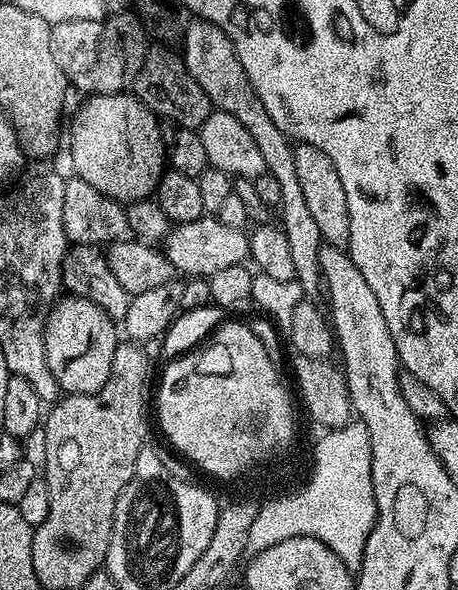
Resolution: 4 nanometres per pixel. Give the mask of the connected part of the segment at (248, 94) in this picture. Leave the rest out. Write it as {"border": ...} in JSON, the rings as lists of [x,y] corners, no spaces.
{"border":[[[192,19],[181,41],[181,55],[189,74],[193,74],[194,80],[197,81],[197,86],[205,90],[212,109],[233,114],[233,118],[237,118],[237,122],[241,122],[241,126],[249,130],[253,142],[257,142],[257,150],[261,150],[261,158],[265,158],[266,171],[273,174],[277,182],[281,182],[281,202],[277,212],[278,215],[283,215],[281,227],[285,238],[289,238],[295,279],[298,280],[306,299],[322,305],[325,296],[321,291],[319,251],[325,247],[325,241],[321,230],[317,230],[317,221],[313,219],[309,205],[305,202],[301,181],[297,179],[292,141],[279,129],[277,122],[269,118],[269,110],[265,110],[265,102],[257,98],[257,90],[253,90],[253,82],[249,82],[249,74],[245,74],[245,66],[241,66],[241,58],[237,58],[237,50],[225,34],[225,30],[221,30],[221,26],[208,20]]]}

